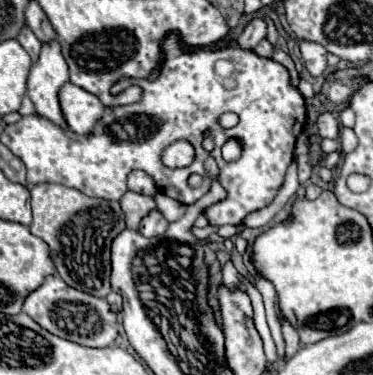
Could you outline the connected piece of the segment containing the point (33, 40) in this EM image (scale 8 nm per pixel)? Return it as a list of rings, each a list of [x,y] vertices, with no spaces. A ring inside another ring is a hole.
[[[26,26],[20,34],[18,34],[18,38],[16,38],[20,44],[22,44],[22,48],[30,54],[30,58],[34,60],[34,62],[38,62],[38,56],[40,56],[40,42],[38,42],[38,38],[32,34],[32,30]]]

